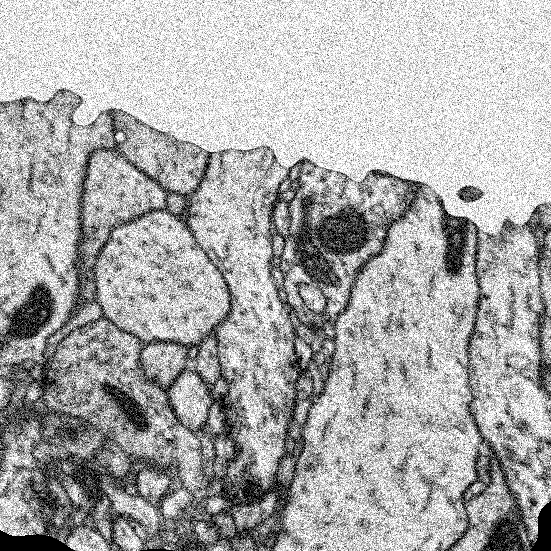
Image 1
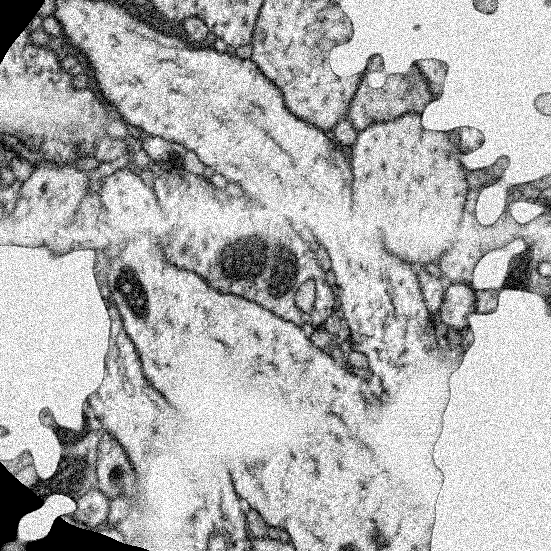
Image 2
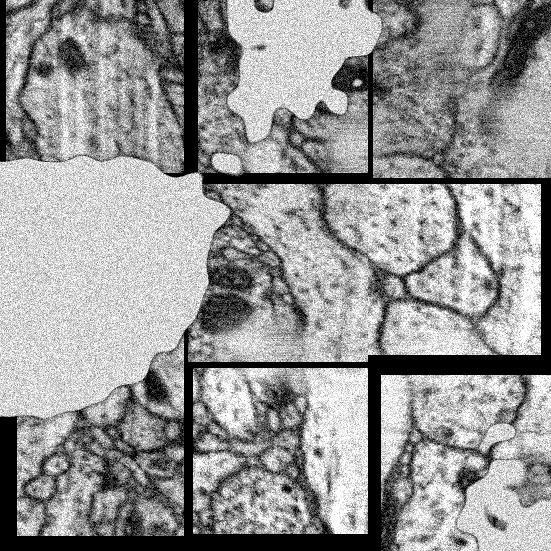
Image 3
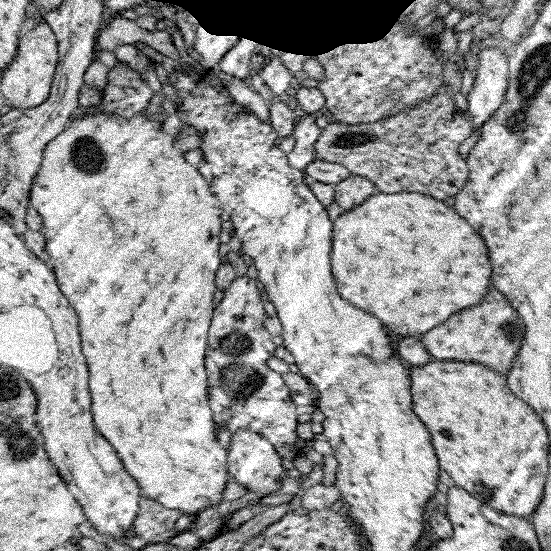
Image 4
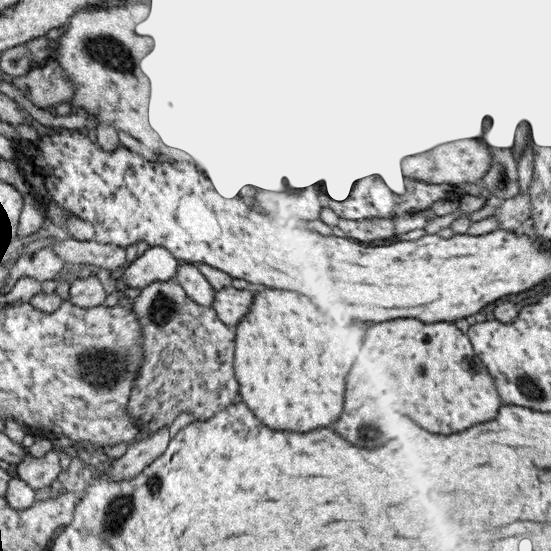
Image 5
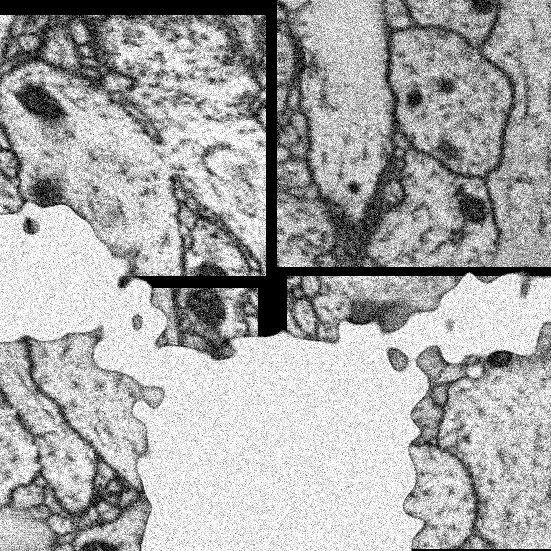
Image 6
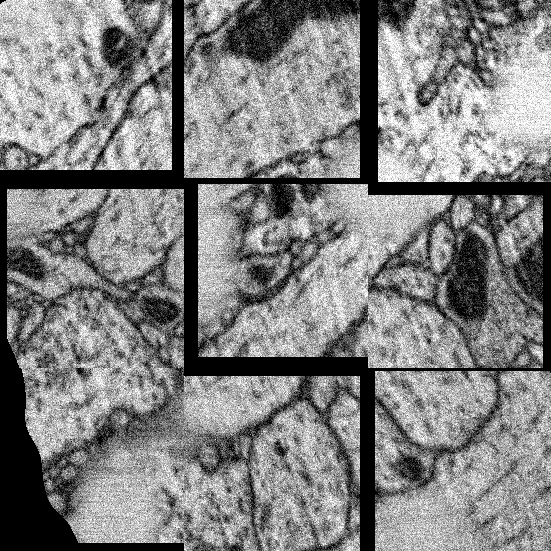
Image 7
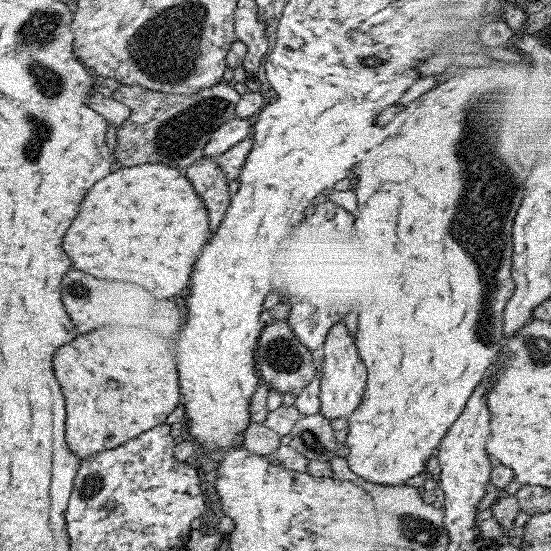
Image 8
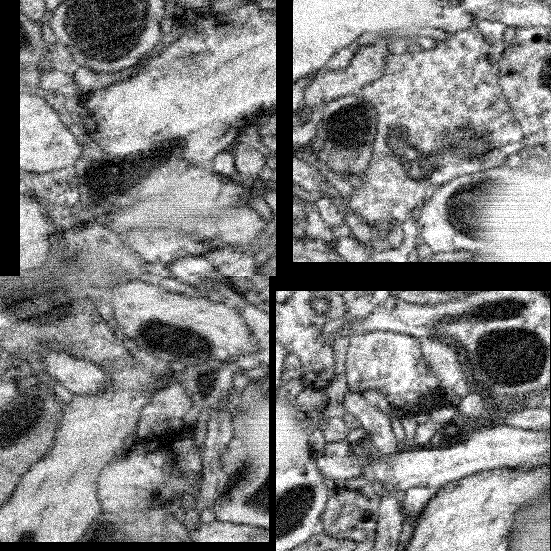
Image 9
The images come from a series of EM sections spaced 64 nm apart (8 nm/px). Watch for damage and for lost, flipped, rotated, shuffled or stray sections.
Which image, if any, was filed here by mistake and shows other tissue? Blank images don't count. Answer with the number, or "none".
9

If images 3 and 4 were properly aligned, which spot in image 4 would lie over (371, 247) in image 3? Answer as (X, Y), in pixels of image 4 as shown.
(385, 305)

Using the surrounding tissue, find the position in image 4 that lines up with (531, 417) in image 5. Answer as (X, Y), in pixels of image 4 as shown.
(549, 542)

